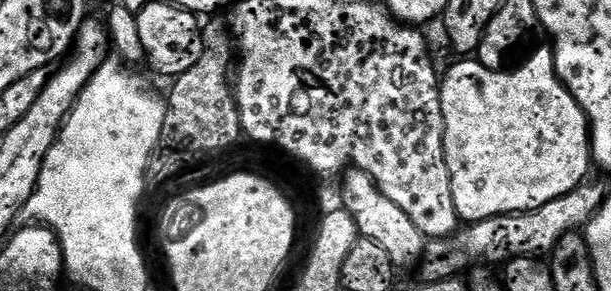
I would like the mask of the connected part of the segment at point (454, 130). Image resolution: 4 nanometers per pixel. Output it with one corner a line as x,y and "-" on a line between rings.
550,47
539,48
529,56
514,70
494,72
481,66
478,59
463,58
458,61
460,64
442,73
439,93
445,162
453,182
453,206
457,206
460,221
537,210
545,202
553,202
578,188
588,179
587,171
593,168
587,115
555,73
554,51

